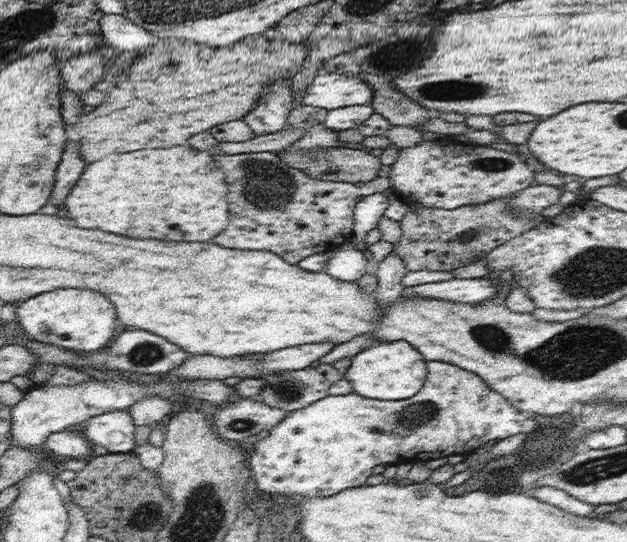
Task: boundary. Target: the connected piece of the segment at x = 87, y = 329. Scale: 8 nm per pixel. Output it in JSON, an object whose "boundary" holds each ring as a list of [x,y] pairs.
{"boundary":[[[60,288],[40,296],[34,296],[20,306],[16,306],[16,320],[20,324],[20,332],[30,339],[46,344],[53,344],[76,351],[92,352],[110,342],[114,336],[116,312],[112,302],[108,302],[102,294],[90,290],[70,290]]]}

